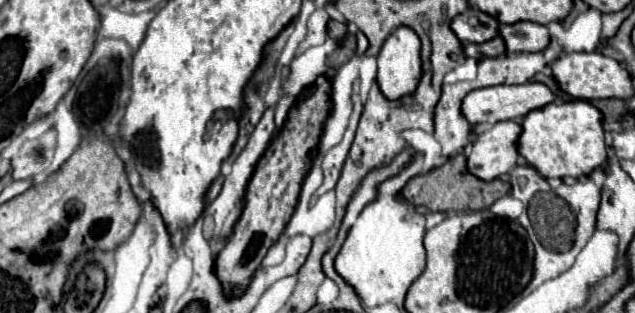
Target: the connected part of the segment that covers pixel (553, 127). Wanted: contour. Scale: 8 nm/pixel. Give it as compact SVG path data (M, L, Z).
M587 101L549 103L549 107L525 115L521 125L523 133L519 139L519 153L547 179L587 177L607 163L603 113Z

